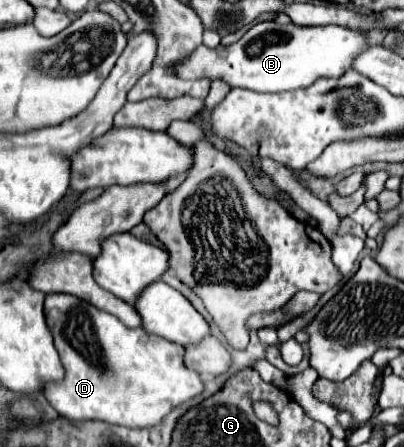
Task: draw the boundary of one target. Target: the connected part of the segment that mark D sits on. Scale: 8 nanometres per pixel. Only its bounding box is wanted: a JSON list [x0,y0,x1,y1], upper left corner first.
[43,294,203,428]

